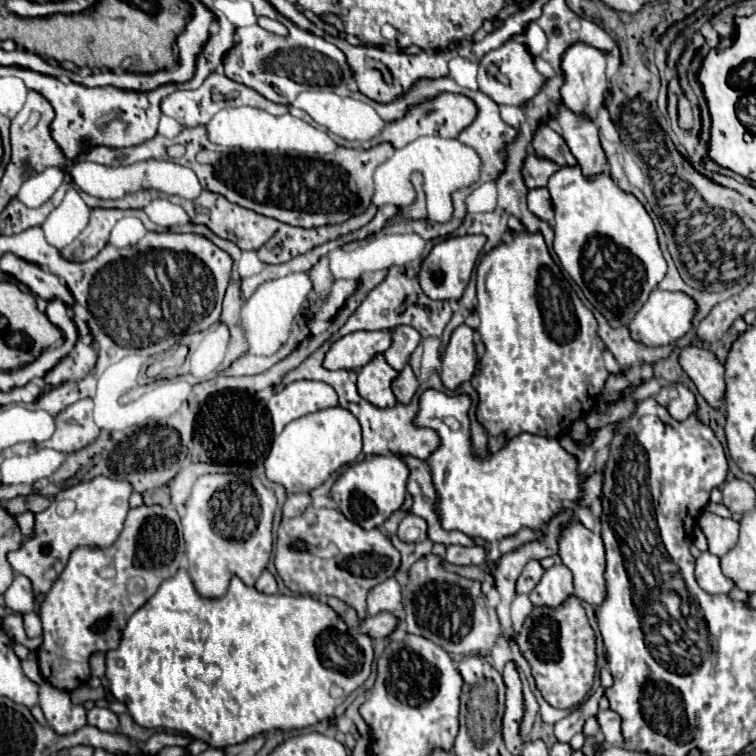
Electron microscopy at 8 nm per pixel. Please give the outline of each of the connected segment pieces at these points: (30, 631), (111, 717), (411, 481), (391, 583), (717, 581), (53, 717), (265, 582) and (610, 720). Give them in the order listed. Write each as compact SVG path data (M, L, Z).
M26 612L26 614L22 614L22 618L24 618L24 630L30 638L42 634L42 622L40 622L38 612Z
M94 706L90 712L88 712L88 722L92 724L92 726L96 726L96 728L100 728L100 730L104 730L104 732L114 732L116 728L118 728L118 716L112 712L112 710L108 710L108 708L98 708L98 706Z
M402 456L404 462L410 468L408 478L408 492L414 496L412 514L424 518L428 522L428 538L432 542L440 544L460 544L460 546L474 546L474 540L462 532L448 532L440 524L438 516L438 492L432 484L432 478L426 470L426 464L422 460L416 460L412 456Z
M388 578L382 584L374 586L368 594L368 614L374 616L378 612L396 612L402 614L404 604L402 604L402 592L400 584L396 578Z
M704 552L696 560L696 582L708 594L726 594L734 584L722 574L718 556Z
M46 682L40 686L40 708L58 734L70 734L86 724L86 708L72 704L68 692L60 692Z
M264 570L262 572L262 576L258 578L258 582L256 582L256 586L254 586L258 592L262 592L262 594L276 594L278 590L276 590L276 580L274 580L274 576L268 572L268 570Z
M598 712L596 720L600 724L600 732L604 736L604 742L610 746L620 746L622 744L620 716L616 716L616 712Z

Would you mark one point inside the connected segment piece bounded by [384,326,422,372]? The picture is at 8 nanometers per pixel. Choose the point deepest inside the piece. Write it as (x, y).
(404, 340)

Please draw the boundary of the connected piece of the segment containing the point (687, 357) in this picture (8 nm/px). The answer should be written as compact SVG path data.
M688 346L680 352L680 364L690 380L696 384L704 400L722 410L726 406L726 386L724 386L724 364L706 348Z

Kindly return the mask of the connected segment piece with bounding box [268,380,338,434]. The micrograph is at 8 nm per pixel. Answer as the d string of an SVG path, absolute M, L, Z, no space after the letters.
M298 380L288 384L280 394L268 402L274 432L280 434L292 420L338 406L338 394L332 386L316 380Z

